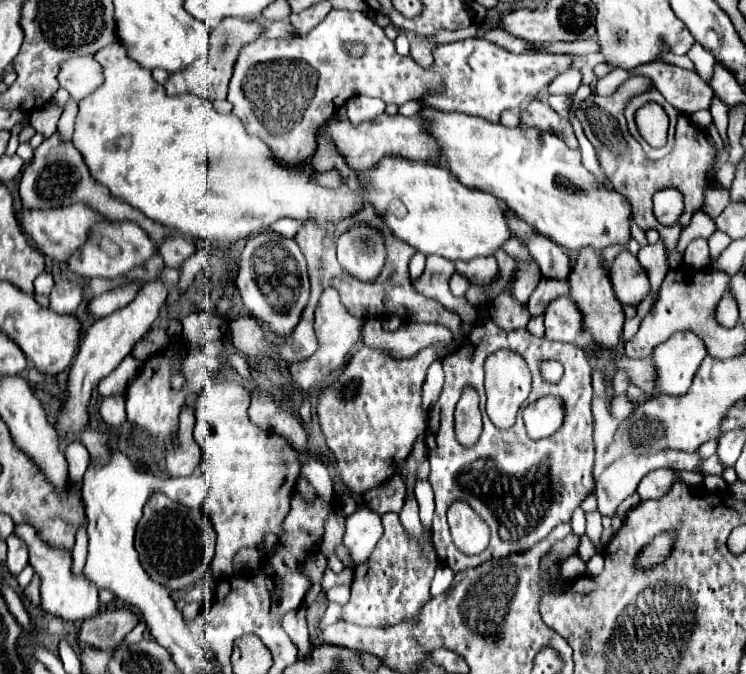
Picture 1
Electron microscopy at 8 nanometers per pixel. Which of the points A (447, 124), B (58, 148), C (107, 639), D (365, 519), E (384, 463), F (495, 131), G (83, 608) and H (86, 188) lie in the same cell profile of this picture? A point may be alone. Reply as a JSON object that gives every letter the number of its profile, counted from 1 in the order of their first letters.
{"A":1,"B":2,"C":3,"D":4,"E":5,"F":1,"G":6,"H":2}

